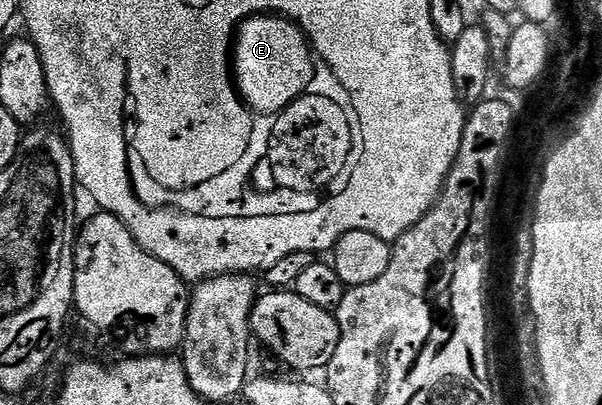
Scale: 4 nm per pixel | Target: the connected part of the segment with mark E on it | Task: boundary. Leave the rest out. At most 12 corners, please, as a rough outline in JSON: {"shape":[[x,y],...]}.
{"shape":[[244,25],[236,69],[256,109],[310,80],[296,27]]}

